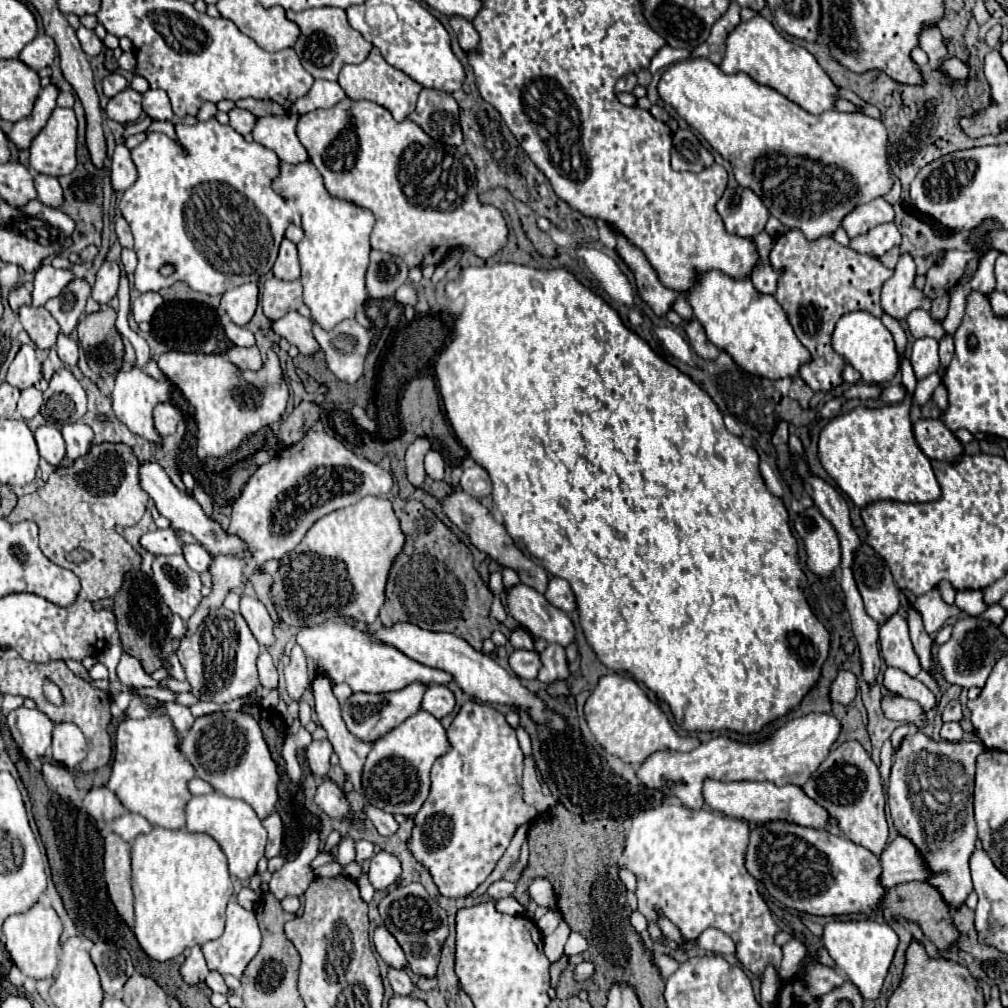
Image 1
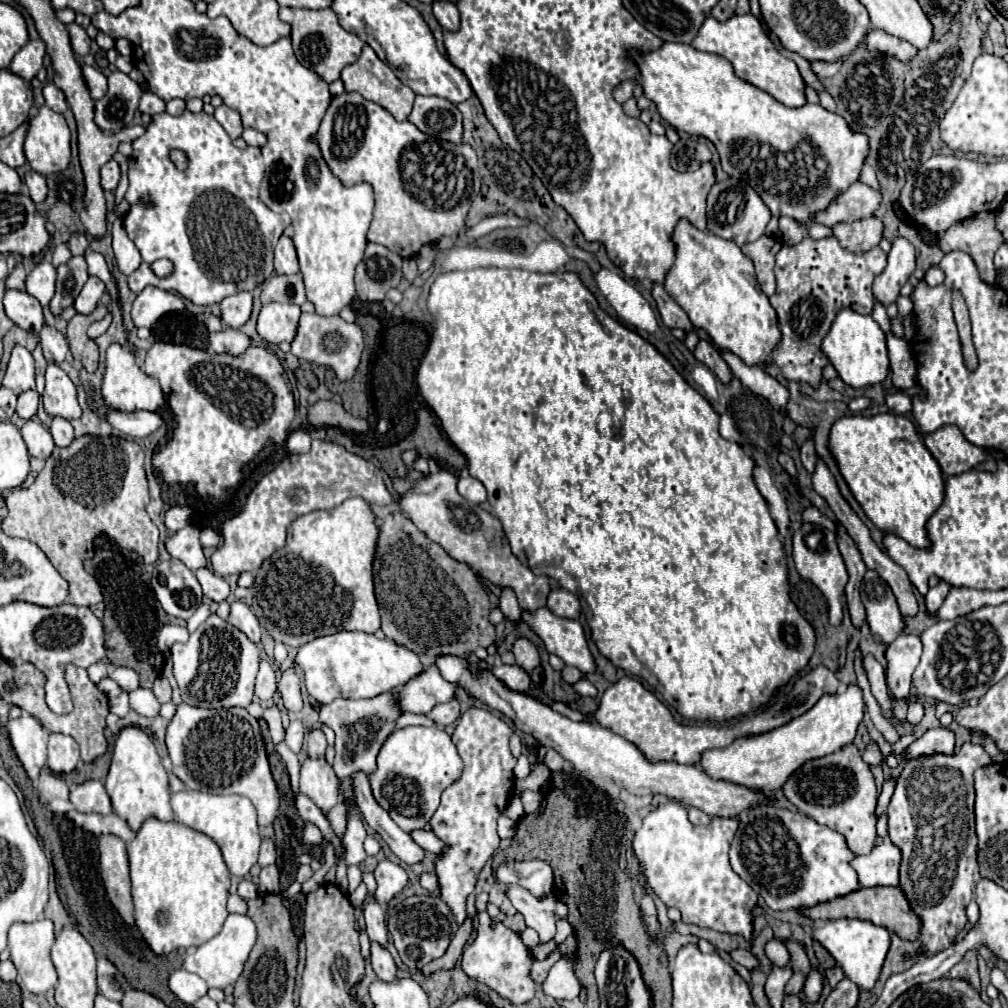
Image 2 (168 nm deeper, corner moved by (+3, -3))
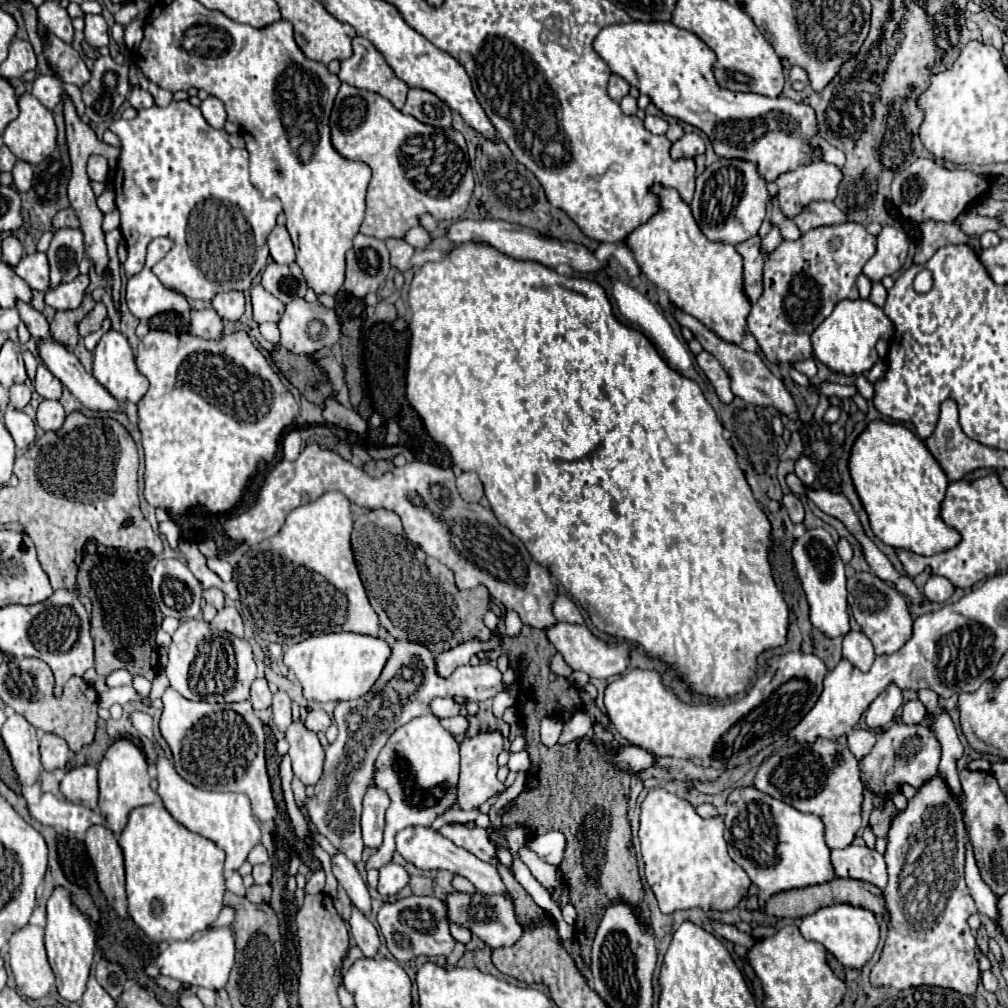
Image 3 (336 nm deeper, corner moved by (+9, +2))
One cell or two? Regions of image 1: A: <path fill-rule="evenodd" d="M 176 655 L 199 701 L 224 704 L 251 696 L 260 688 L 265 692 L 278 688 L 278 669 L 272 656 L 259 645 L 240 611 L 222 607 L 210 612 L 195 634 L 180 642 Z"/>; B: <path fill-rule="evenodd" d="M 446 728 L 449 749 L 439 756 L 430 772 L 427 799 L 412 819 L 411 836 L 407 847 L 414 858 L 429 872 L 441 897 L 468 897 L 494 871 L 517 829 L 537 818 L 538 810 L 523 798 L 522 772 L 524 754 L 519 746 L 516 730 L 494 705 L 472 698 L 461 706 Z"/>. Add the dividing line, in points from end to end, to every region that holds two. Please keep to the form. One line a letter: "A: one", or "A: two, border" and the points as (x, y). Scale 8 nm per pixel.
A: two, border (262, 647), (255, 661), (260, 687)
B: one

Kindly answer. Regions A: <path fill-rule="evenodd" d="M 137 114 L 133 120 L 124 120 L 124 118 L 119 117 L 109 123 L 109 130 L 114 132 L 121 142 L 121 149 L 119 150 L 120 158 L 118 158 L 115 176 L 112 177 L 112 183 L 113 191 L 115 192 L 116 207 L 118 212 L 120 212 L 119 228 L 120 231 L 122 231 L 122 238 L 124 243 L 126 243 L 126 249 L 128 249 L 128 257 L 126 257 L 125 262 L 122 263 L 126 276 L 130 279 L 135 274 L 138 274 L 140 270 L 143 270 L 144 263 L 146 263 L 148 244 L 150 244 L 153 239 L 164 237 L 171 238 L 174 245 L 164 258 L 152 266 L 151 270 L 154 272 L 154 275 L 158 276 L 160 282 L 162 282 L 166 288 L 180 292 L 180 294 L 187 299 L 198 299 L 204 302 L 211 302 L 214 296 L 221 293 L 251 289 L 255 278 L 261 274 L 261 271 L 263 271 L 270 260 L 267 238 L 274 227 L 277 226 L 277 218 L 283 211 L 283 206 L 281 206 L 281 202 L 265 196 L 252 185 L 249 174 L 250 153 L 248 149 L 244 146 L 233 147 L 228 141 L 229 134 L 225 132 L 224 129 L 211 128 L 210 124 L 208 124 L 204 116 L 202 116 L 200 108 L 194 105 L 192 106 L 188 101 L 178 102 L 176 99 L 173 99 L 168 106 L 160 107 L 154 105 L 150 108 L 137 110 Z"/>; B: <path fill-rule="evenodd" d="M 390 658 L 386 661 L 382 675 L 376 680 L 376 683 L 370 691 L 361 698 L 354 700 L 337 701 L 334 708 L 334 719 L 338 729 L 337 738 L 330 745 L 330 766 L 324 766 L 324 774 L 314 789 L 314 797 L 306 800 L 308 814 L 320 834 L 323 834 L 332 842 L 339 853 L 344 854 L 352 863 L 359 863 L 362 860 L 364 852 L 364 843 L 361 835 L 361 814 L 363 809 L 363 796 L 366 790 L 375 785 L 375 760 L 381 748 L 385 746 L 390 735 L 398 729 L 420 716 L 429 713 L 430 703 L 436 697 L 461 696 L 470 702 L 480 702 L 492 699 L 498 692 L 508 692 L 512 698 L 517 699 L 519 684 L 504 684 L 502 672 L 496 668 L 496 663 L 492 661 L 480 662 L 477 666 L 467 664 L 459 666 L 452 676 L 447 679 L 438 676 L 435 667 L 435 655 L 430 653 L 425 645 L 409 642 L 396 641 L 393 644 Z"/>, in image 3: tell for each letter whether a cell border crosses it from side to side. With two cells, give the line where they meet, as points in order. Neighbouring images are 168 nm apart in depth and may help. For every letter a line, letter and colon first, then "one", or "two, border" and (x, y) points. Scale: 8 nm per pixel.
A: one
B: one

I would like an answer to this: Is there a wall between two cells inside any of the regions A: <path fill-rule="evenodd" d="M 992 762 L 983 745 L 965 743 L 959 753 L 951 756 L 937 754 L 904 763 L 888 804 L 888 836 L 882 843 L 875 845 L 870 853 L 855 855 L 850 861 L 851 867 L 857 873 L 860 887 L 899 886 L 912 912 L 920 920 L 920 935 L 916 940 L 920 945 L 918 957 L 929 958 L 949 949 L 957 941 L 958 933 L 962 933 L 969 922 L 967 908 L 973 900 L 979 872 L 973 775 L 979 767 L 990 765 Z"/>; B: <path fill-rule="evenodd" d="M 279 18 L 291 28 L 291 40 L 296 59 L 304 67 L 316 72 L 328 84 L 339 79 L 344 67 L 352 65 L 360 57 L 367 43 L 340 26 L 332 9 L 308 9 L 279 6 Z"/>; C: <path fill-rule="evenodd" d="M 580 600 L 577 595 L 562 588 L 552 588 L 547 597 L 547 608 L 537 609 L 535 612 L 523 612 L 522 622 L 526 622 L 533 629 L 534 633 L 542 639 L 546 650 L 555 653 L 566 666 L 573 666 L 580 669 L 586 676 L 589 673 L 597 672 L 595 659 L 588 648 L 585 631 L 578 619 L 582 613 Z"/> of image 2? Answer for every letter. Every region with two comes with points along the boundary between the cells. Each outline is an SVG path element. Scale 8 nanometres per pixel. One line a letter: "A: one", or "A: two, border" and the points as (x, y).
A: two, border (888, 835), (889, 840), (899, 850), (900, 854), (899, 885)
B: one
C: two, border (546, 608), (549, 608), (558, 616), (577, 620)

